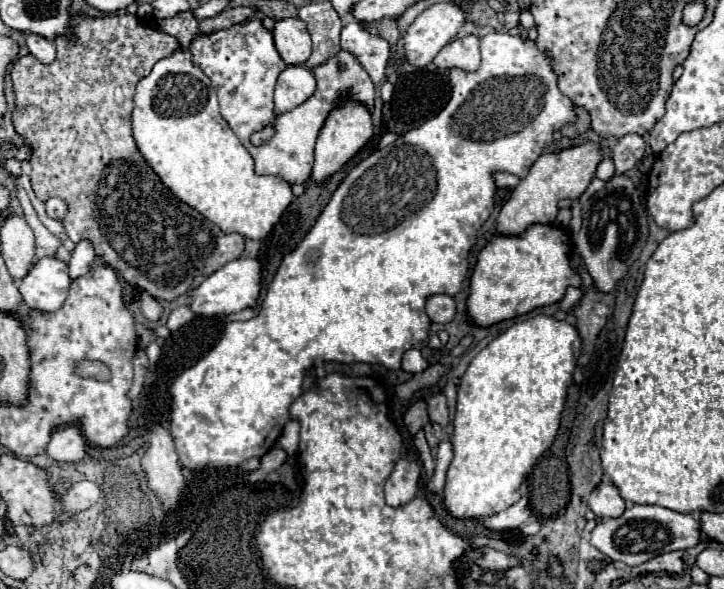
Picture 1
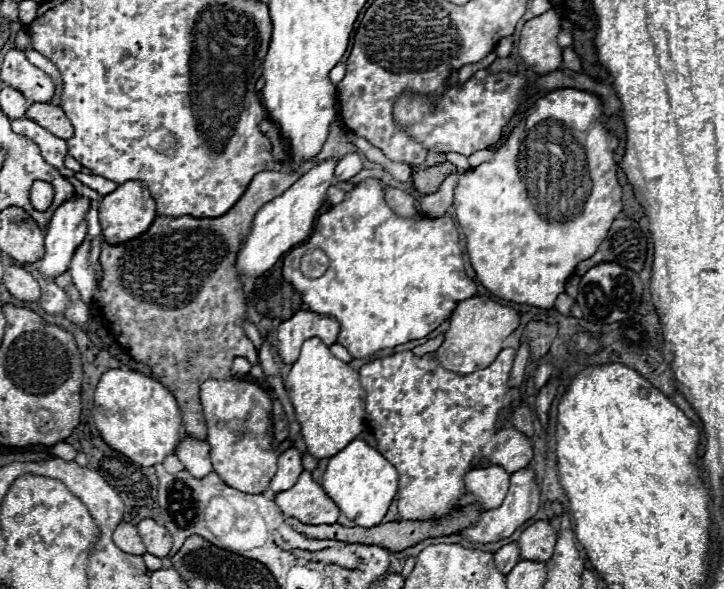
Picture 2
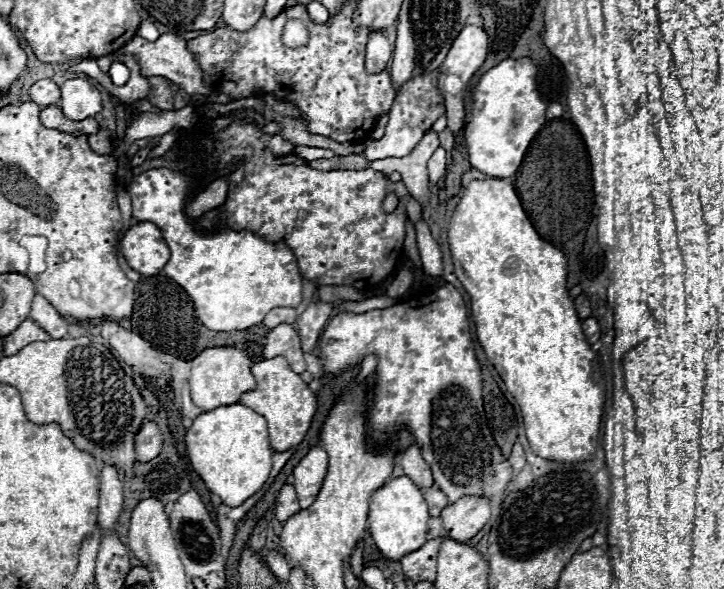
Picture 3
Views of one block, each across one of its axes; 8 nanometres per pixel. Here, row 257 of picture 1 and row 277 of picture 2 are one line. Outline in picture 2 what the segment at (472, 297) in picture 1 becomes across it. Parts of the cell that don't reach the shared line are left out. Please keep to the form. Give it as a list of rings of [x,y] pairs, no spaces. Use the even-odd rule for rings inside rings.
[[[560,88],[536,102],[532,114],[512,130],[492,162],[460,176],[454,188],[456,222],[466,234],[474,272],[492,294],[518,304],[554,308],[556,296],[564,292],[574,268],[598,250],[610,224],[624,208],[622,188],[616,178],[616,148],[618,138],[604,124],[602,100],[590,92]]]

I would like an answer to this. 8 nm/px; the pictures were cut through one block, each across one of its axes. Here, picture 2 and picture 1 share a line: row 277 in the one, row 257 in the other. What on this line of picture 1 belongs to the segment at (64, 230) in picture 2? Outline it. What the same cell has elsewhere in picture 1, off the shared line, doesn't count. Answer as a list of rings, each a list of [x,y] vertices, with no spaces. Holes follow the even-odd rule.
[[[46,256],[34,262],[18,290],[30,308],[54,312],[64,304],[70,282],[68,264],[56,256]]]

